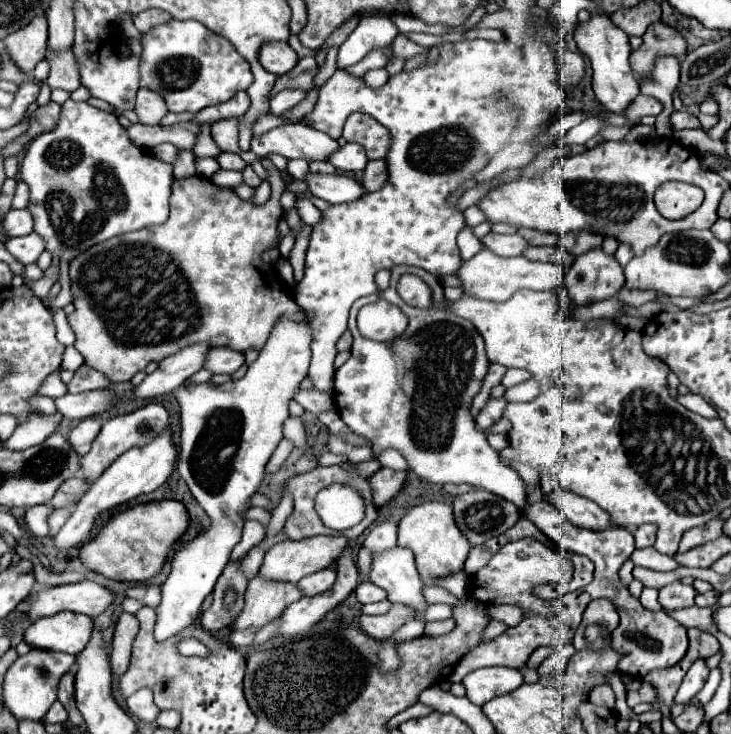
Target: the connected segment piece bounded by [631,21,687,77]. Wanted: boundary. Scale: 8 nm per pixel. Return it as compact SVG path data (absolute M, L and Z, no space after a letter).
M653 23L645 35L639 49L631 53L631 69L641 77L649 75L649 69L653 69L655 60L661 56L682 56L687 49L685 39L671 27L659 23Z

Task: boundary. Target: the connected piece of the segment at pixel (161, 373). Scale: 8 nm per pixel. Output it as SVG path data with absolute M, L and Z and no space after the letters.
M195 343L195 345L183 347L181 351L165 357L159 363L157 371L149 373L145 381L139 387L135 387L133 395L137 399L151 399L157 395L171 393L175 387L179 387L199 369L203 369L211 349L213 347L209 343Z

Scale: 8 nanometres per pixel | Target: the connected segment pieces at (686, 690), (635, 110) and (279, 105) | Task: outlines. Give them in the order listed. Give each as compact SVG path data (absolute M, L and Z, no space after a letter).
M703 659L695 661L695 663L689 667L689 671L687 671L687 675L685 675L685 679L683 679L683 683L681 683L675 699L673 699L675 705L687 703L693 695L697 695L697 693L701 691L701 687L705 685L707 675L709 675L709 669L705 667L705 661L703 661Z
M639 95L635 97L635 101L631 103L631 109L627 109L627 119L631 121L639 121L645 115L659 115L659 111L663 109L663 105L655 99L655 97L647 97L647 95Z
M283 89L271 97L271 113L281 115L283 111L295 107L305 97L303 89Z

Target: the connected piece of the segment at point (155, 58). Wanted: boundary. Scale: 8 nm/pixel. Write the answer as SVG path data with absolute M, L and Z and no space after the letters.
M169 21L145 33L139 73L141 87L163 95L173 113L197 113L209 105L225 103L237 91L245 91L253 83L251 65L227 39L215 35L199 21Z

